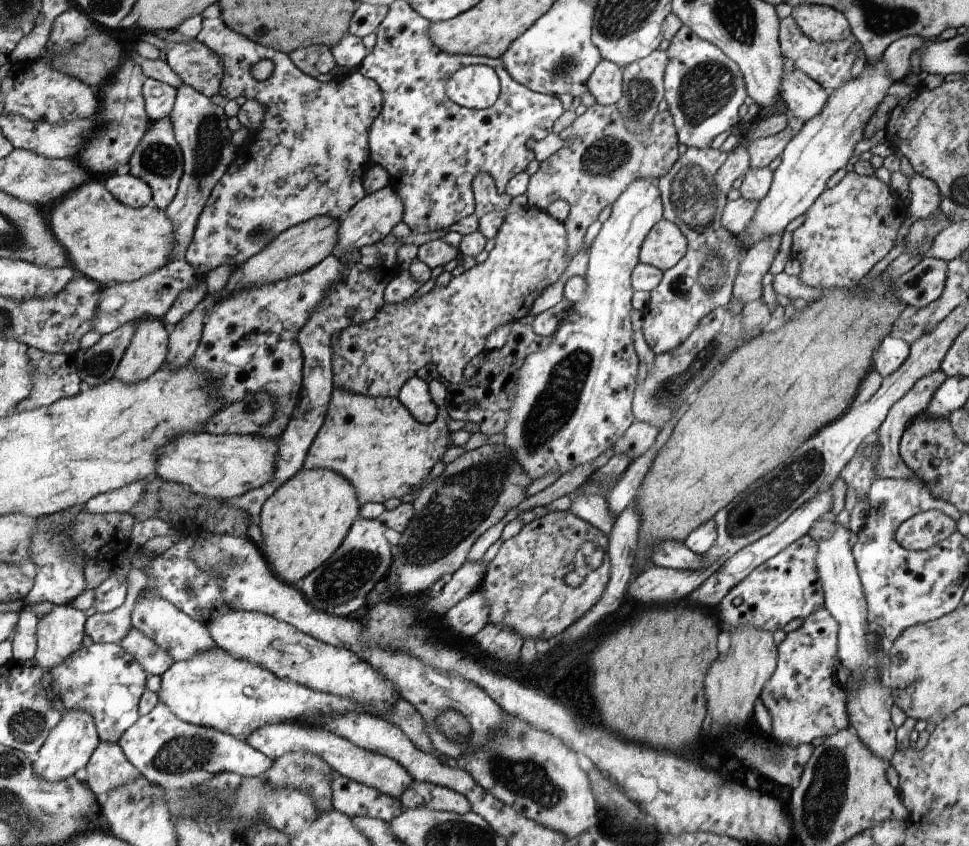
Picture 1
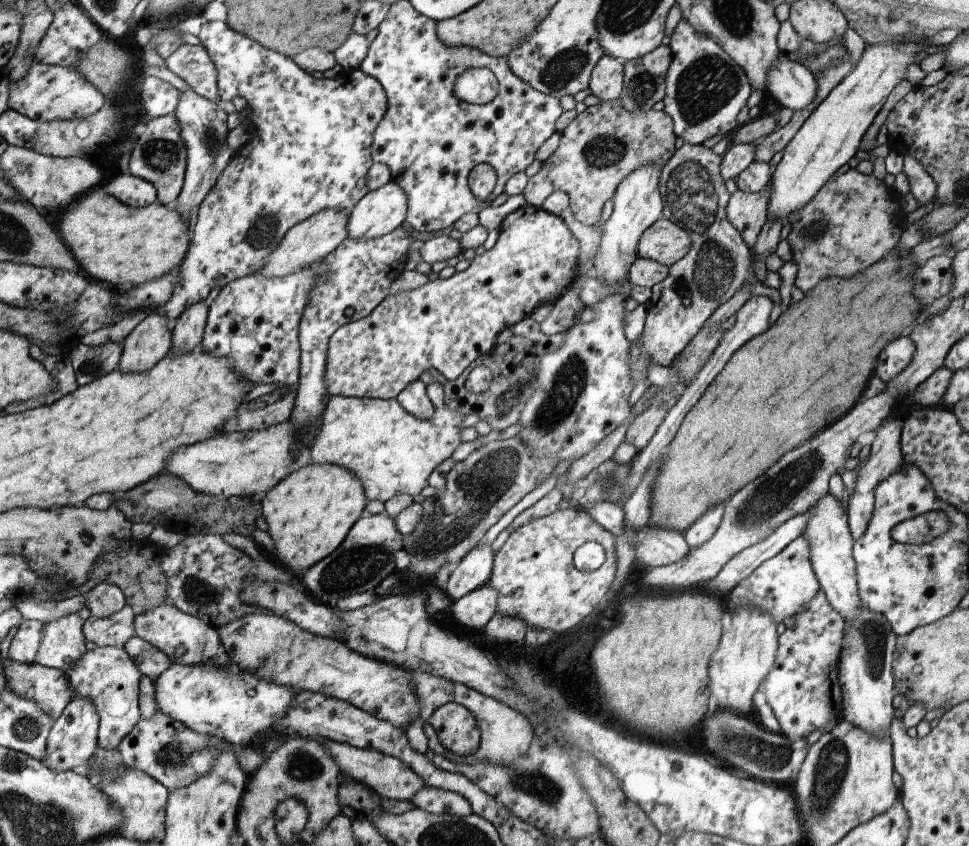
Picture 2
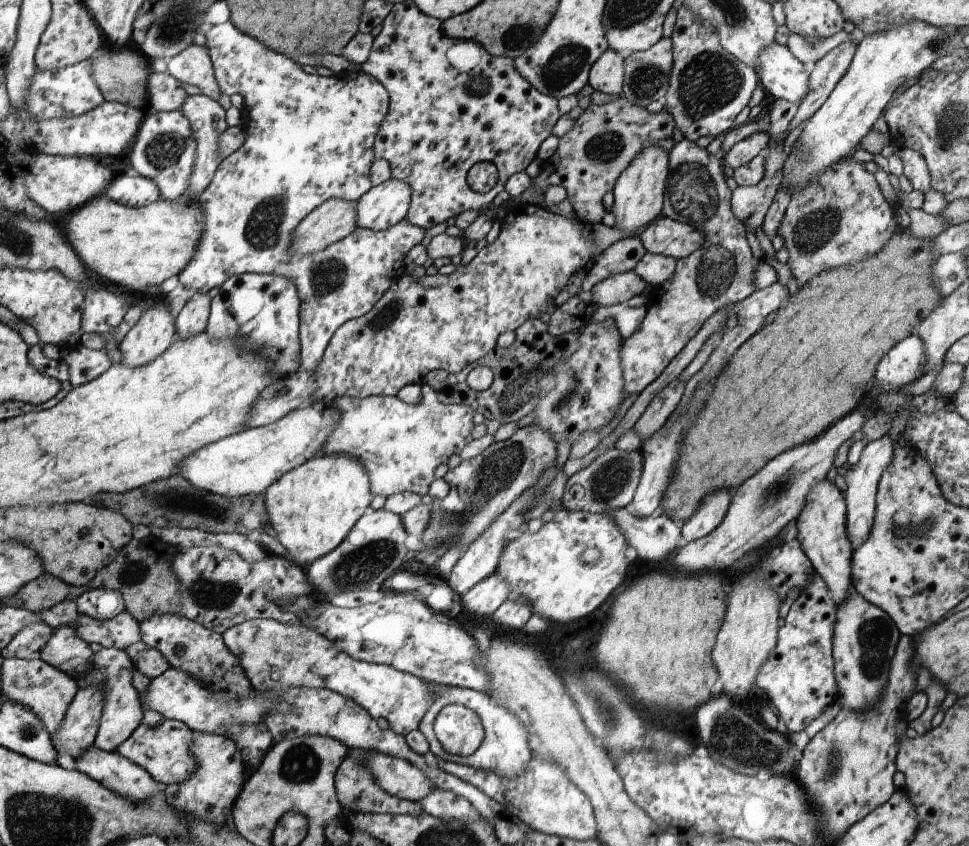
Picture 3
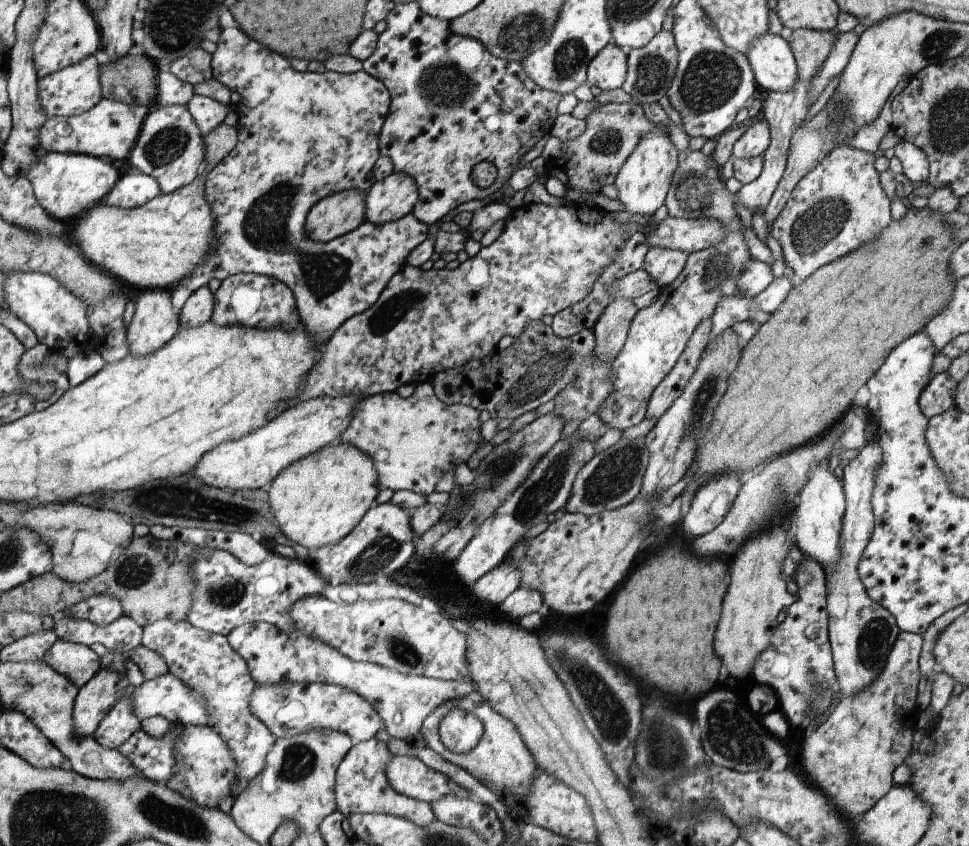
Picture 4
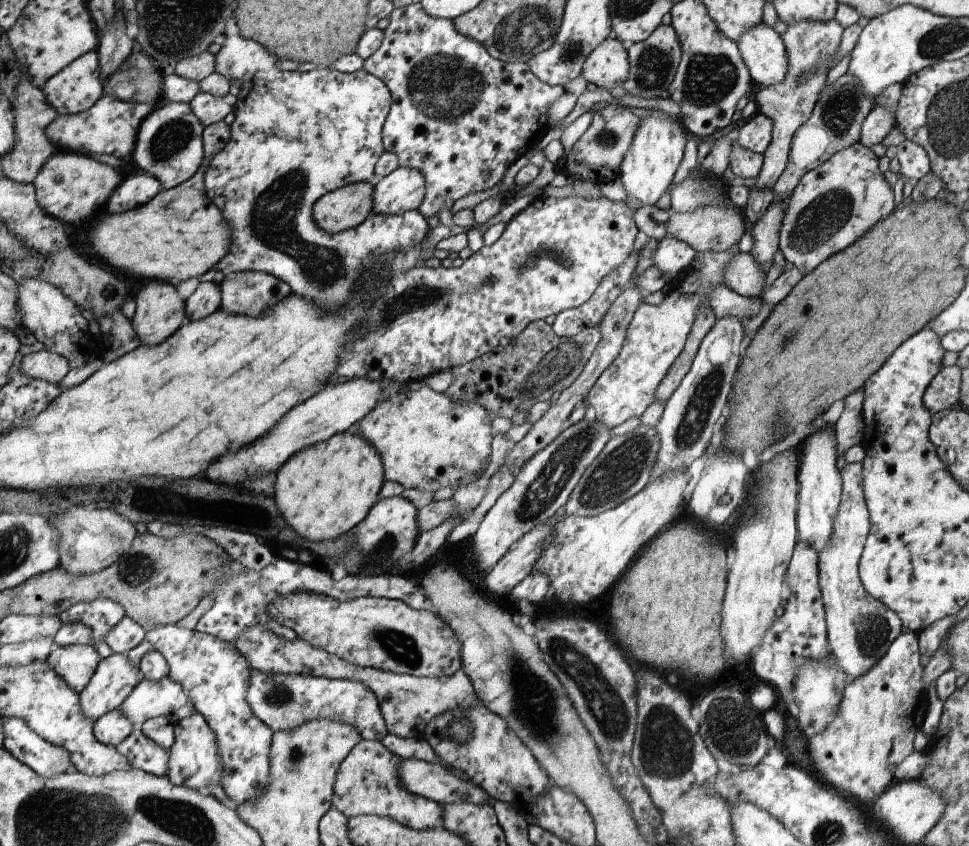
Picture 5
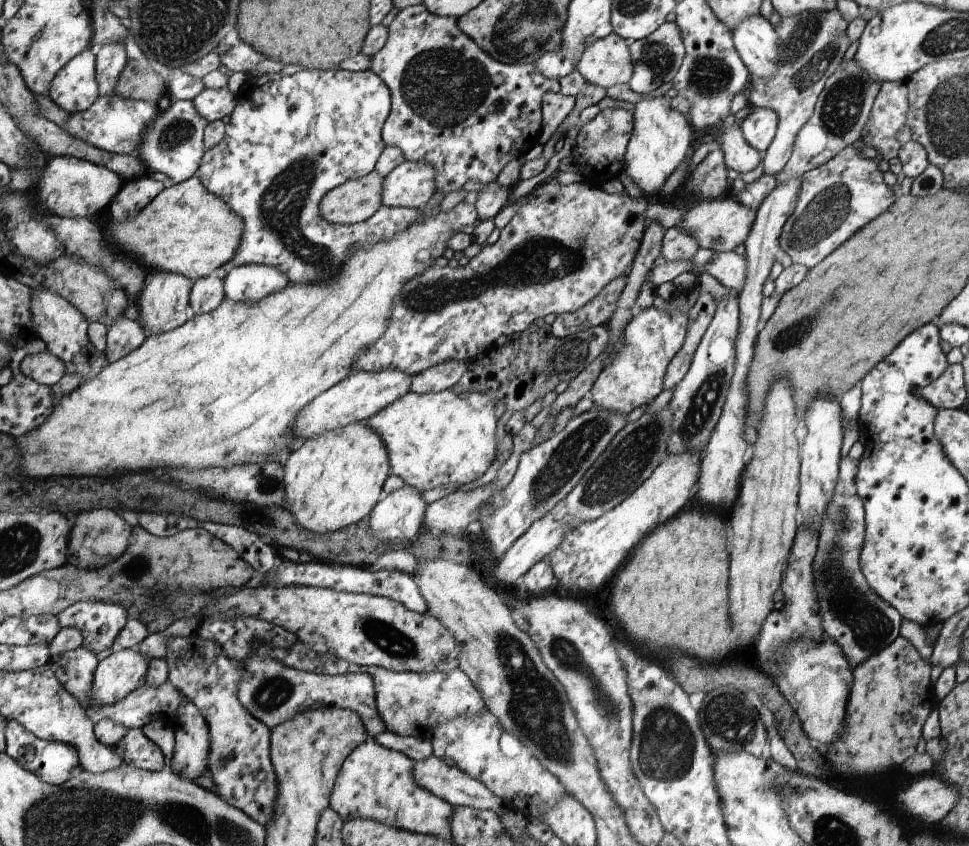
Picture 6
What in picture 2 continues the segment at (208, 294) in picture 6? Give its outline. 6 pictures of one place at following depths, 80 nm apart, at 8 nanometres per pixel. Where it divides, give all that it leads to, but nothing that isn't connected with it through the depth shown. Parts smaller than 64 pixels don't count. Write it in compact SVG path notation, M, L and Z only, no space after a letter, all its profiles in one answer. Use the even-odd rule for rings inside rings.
M200 301L188 307L186 312L178 317L171 332L172 353L187 353L201 344L204 326L207 326L206 316L209 316L208 306L204 301Z

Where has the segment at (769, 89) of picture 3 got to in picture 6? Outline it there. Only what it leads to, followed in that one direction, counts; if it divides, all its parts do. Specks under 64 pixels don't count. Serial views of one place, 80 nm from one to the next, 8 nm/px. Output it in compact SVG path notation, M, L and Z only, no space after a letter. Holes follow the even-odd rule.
M760 13L745 18L731 32L733 43L742 62L755 77L776 76L780 50L778 36L767 18Z

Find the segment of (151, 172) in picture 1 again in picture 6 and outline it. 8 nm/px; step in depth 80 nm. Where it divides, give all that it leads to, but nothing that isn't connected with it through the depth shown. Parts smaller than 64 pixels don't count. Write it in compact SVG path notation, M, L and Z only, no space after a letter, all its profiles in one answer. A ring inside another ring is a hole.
M170 100L162 108L158 121L153 121L152 126L144 136L141 145L140 158L147 164L149 172L164 172L174 178L177 183L186 181L195 175L196 170L202 165L204 150L204 128L208 126L197 110L195 103L187 100Z

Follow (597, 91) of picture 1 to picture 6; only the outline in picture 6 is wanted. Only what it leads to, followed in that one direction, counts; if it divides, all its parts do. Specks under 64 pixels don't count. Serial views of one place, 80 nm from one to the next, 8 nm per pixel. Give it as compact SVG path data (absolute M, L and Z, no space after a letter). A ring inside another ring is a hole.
M612 32L587 46L575 66L589 83L604 89L614 84L626 84L633 75L630 43Z

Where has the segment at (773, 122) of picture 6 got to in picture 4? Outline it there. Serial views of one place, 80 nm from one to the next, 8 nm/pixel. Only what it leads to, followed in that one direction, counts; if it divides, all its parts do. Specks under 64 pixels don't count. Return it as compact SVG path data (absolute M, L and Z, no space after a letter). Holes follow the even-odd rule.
M766 119L756 120L735 142L732 158L741 159L763 156L770 143L769 122Z

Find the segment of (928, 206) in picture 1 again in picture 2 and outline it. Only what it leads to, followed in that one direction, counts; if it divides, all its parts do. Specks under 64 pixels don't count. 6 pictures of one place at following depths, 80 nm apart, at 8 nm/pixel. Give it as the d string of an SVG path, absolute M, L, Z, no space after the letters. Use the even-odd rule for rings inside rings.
M910 155L903 157L903 173L907 176L911 193L916 197L920 207L935 200L936 183L917 158Z

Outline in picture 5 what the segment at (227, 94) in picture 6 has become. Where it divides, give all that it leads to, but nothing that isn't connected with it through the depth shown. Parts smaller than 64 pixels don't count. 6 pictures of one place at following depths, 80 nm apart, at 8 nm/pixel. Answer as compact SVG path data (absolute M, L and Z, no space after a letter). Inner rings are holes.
M200 91L189 102L189 105L203 126L206 127L218 120L225 120L235 109L238 99L238 96L230 93L225 96L214 96L214 94Z

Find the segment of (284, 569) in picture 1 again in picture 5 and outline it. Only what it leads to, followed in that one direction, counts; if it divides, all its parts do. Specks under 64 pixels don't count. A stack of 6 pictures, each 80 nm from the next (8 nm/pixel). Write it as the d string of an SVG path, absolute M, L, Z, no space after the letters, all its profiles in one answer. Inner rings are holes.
M353 429L296 453L276 472L276 476L273 498L289 527L308 540L319 541L336 540L344 533L352 532L382 498L383 482L386 480L382 455Z

